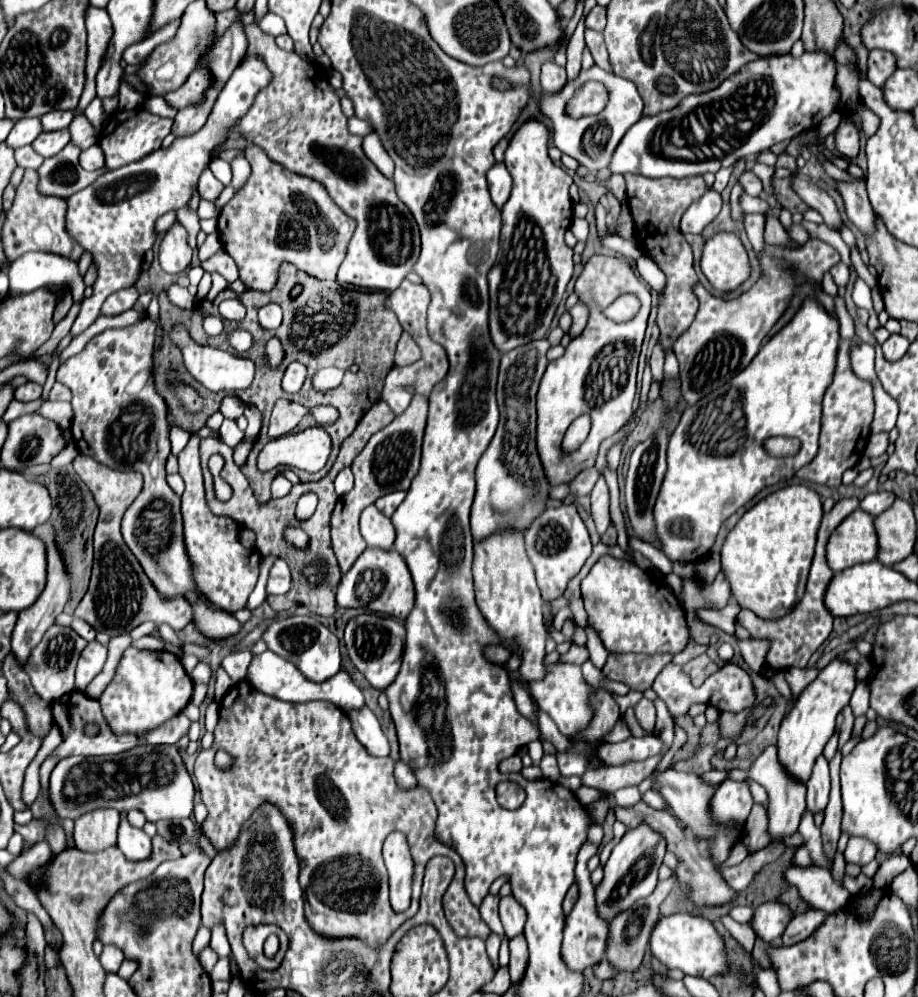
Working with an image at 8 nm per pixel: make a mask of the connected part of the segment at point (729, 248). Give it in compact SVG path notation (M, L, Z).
M718 233L706 241L702 273L718 291L734 291L750 277L750 261L744 245L732 233Z

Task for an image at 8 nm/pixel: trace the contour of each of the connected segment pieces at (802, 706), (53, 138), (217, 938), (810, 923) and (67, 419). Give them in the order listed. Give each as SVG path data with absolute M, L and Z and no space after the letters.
M830 661L820 675L800 693L794 707L786 713L780 733L778 733L778 759L780 765L788 771L788 775L800 783L806 783L816 759L822 755L824 745L834 733L838 713L848 705L852 691L856 687L856 673L854 667L842 661Z
M58 129L58 131L40 133L40 137L32 143L32 147L34 147L34 151L40 153L42 157L54 157L54 155L58 155L68 143L70 143L70 131L68 131L68 129Z
M222 925L212 927L210 947L212 947L212 951L214 951L220 959L224 959L224 957L230 955L230 943L228 943L228 939L226 939L226 933L224 933L224 927L222 927Z
M808 909L804 913L794 915L782 935L782 945L796 945L796 943L808 939L824 923L826 917L828 917L828 913L824 913L820 909Z
M46 401L42 407L40 407L40 415L60 423L62 427L70 427L72 423L72 407L70 403L60 403L60 401Z

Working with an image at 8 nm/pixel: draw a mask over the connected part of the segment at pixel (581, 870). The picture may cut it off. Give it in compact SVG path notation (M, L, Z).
M584 843L580 853L578 853L578 863L576 863L576 883L580 887L580 897L572 909L572 913L566 917L564 925L564 939L562 939L562 959L572 971L582 971L586 967L596 965L606 949L606 937L608 937L608 923L600 921L596 913L596 901L594 901L594 885L590 881L590 871L588 871L588 859L598 853L598 847L592 843Z

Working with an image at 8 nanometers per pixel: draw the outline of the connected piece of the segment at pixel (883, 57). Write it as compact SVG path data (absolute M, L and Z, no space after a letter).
M872 49L868 57L868 79L882 87L886 79L896 71L896 55L880 49Z

